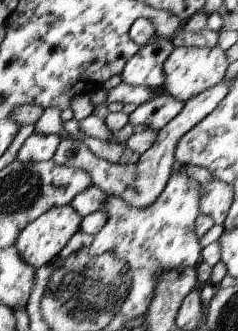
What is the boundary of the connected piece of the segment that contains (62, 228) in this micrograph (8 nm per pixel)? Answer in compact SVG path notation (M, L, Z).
M72 205L51 208L18 235L16 250L30 266L44 267L52 263L81 230L82 219Z

